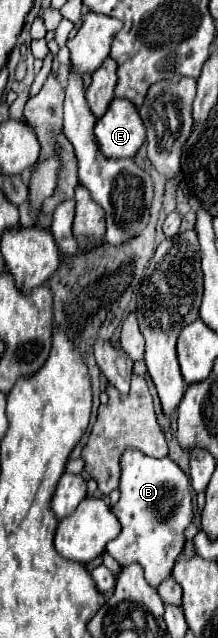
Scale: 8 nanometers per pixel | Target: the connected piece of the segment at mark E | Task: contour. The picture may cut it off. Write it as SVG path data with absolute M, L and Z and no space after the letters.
M112 99L106 113L94 127L100 151L106 157L124 159L134 157L146 141L144 125L138 109L128 99Z

